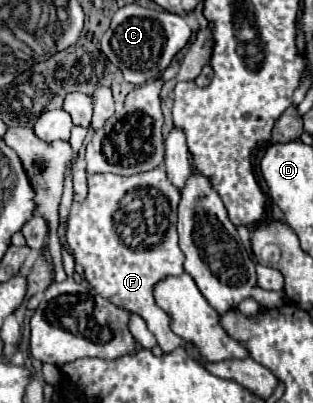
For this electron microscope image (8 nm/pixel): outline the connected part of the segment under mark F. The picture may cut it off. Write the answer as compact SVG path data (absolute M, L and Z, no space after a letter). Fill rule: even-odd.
M163 166L149 172L133 174L129 178L115 174L95 174L87 178L87 184L87 198L83 202L73 202L69 216L67 242L75 252L75 262L85 268L85 280L97 294L103 294L103 298L107 298L109 302L123 306L133 314L139 314L145 320L147 328L155 334L163 354L169 354L177 346L181 346L183 340L173 334L173 330L169 328L169 316L155 304L153 286L165 276L183 274L185 256L177 244L177 206L181 194L179 190L175 190L175 186L171 186L171 182L167 182Z

